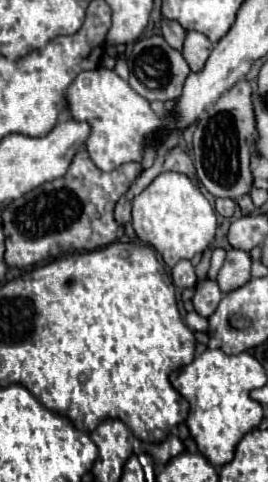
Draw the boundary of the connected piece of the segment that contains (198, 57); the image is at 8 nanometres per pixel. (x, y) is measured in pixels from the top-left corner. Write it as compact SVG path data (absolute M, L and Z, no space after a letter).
M194 30L186 32L184 46L182 46L182 56L188 62L190 70L194 70L194 72L200 70L212 50L214 50L214 44L204 34L194 32Z

